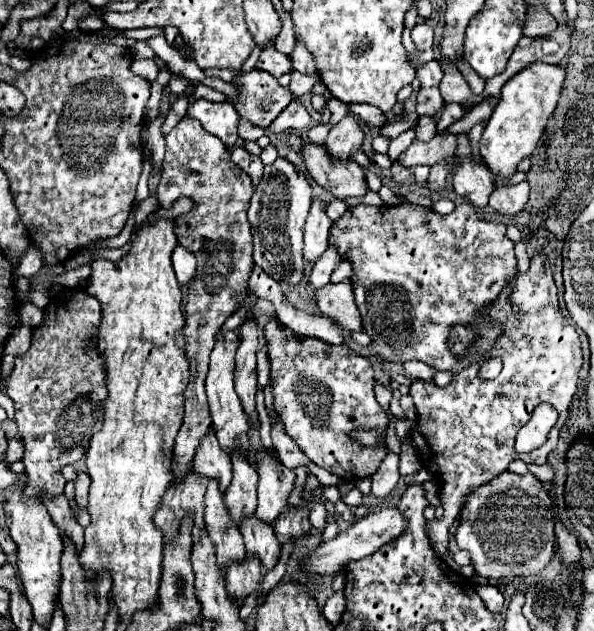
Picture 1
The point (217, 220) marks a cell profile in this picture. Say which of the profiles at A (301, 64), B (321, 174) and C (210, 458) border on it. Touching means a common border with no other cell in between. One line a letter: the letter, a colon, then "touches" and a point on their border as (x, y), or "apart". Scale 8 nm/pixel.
A: apart
B: apart
C: touches (198, 448)

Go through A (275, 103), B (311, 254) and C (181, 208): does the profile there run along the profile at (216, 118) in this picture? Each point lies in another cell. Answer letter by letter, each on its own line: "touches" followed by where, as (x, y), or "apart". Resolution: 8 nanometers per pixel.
A: touches (235, 109)
B: apart
C: apart

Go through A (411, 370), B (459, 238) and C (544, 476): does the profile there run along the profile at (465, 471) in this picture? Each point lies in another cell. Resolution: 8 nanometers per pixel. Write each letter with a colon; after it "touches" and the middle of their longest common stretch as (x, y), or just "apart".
A: touches (422, 380)
B: touches (497, 336)
C: touches (536, 463)

